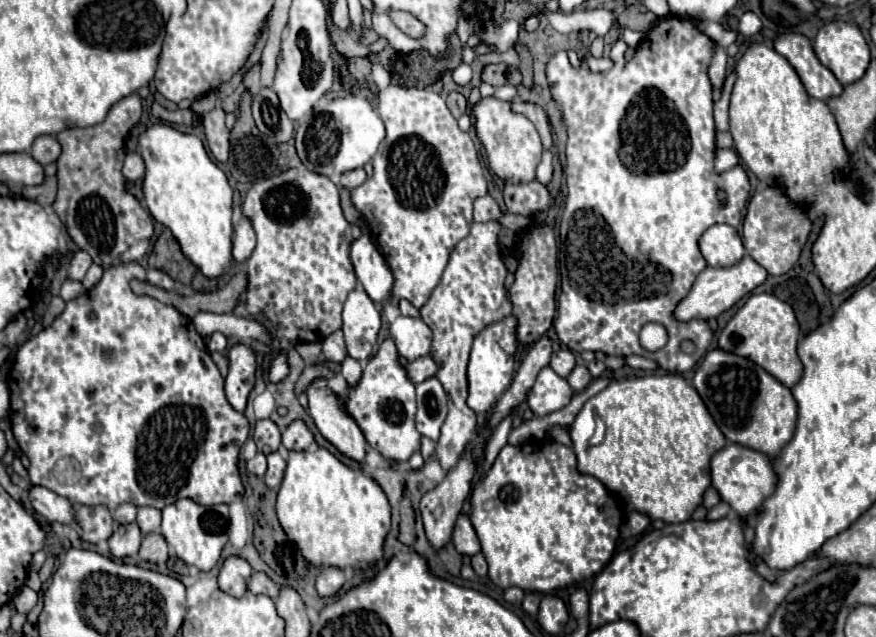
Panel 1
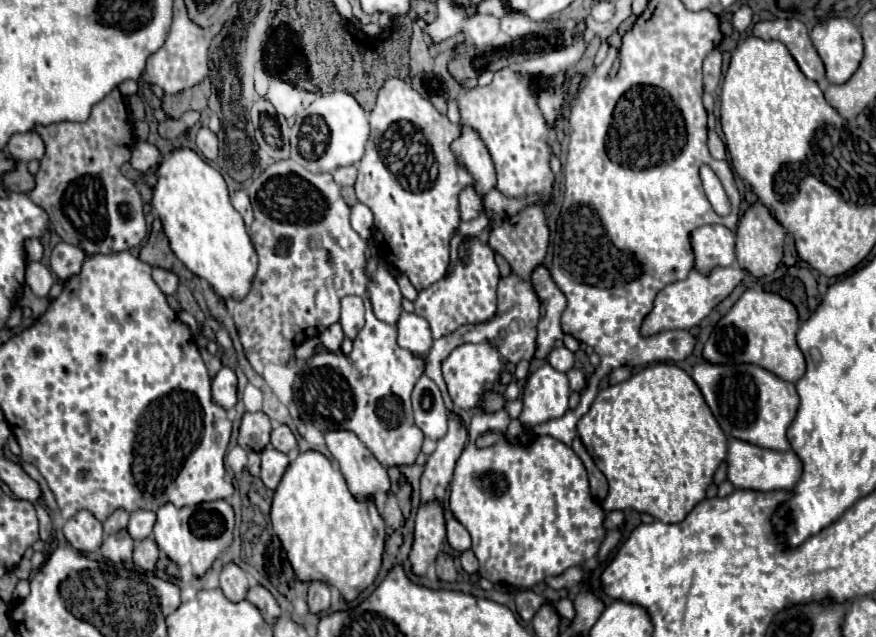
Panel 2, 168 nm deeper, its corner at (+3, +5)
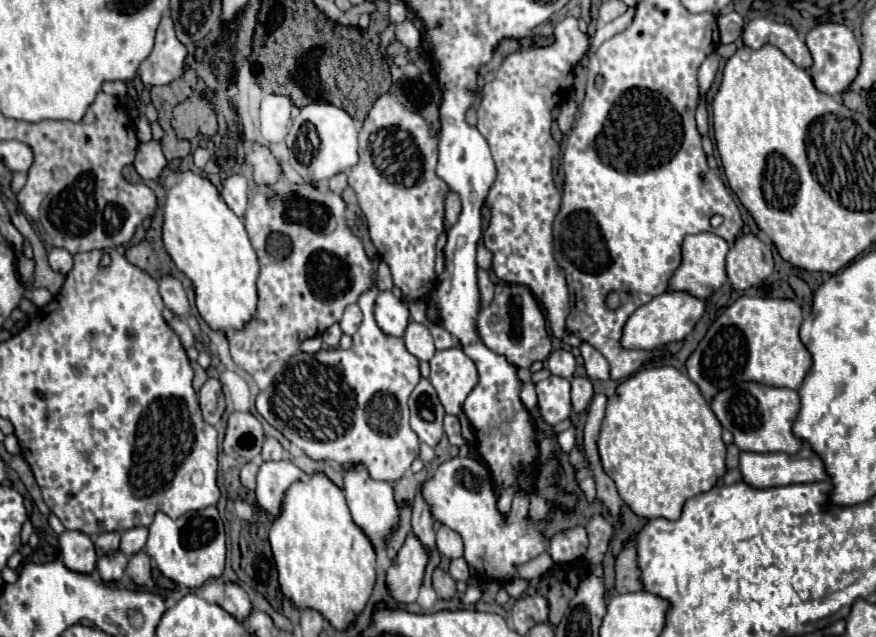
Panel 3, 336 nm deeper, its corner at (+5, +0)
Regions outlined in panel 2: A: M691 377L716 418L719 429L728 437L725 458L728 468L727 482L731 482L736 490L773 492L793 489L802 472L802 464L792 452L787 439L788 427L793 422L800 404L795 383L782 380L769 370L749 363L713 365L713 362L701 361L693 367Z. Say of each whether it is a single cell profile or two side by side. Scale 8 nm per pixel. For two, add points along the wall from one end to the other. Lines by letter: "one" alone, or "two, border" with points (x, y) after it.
A: two, border (728, 438), (730, 436), (736, 437), (769, 449), (782, 451), (790, 449)

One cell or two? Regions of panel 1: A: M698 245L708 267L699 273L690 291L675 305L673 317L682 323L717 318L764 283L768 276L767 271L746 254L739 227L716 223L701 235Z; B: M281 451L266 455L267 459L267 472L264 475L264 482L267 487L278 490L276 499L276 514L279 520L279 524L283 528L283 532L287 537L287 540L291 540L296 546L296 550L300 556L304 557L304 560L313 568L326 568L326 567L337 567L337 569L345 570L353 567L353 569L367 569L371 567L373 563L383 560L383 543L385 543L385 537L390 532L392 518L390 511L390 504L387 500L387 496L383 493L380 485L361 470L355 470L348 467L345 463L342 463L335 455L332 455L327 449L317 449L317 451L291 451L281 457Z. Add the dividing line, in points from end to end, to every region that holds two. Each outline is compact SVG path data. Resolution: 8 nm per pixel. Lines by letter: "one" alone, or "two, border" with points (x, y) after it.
A: two, border (745, 253), (731, 266), (708, 267)
B: two, border (286, 457), (285, 468), (278, 489)

